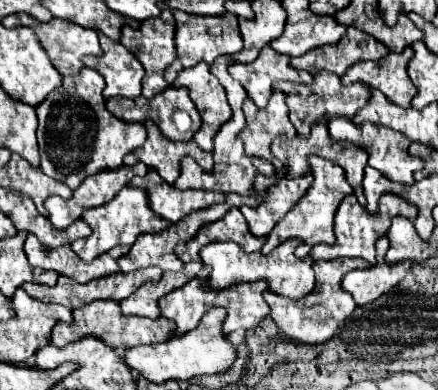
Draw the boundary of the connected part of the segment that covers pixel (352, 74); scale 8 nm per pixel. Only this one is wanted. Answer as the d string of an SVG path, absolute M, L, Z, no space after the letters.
M404 48L404 52L390 52L384 60L378 62L358 62L344 76L342 84L368 84L368 88L376 88L384 92L384 96L402 108L410 108L410 100L416 94L412 80L406 74L406 66L412 58L412 48Z

